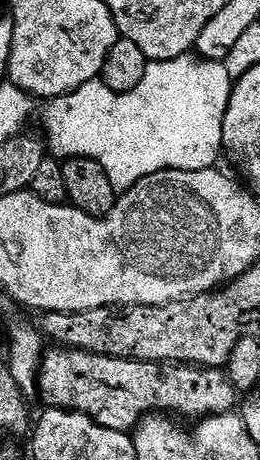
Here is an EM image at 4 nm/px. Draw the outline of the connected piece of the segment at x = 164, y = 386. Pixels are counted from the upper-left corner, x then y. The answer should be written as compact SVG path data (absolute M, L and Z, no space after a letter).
M50 347L42 357L38 397L43 406L83 413L100 427L130 433L138 428L143 417L170 411L166 409L175 409L179 418L193 419L229 413L235 408L236 390L222 369L161 361L129 361L123 357L86 353L83 349Z

